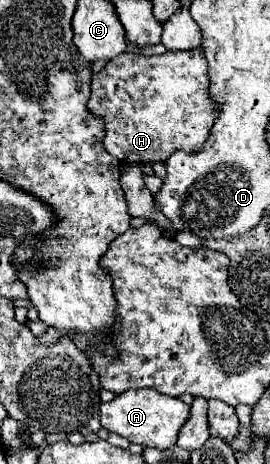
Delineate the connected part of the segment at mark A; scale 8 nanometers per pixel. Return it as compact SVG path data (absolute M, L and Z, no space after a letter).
M154 388L128 390L124 394L118 394L112 402L100 404L102 428L120 434L134 444L152 448L170 448L172 444L176 444L176 436L184 426L184 422L188 420L188 416L190 416L188 404L184 404L180 398L154 392Z

